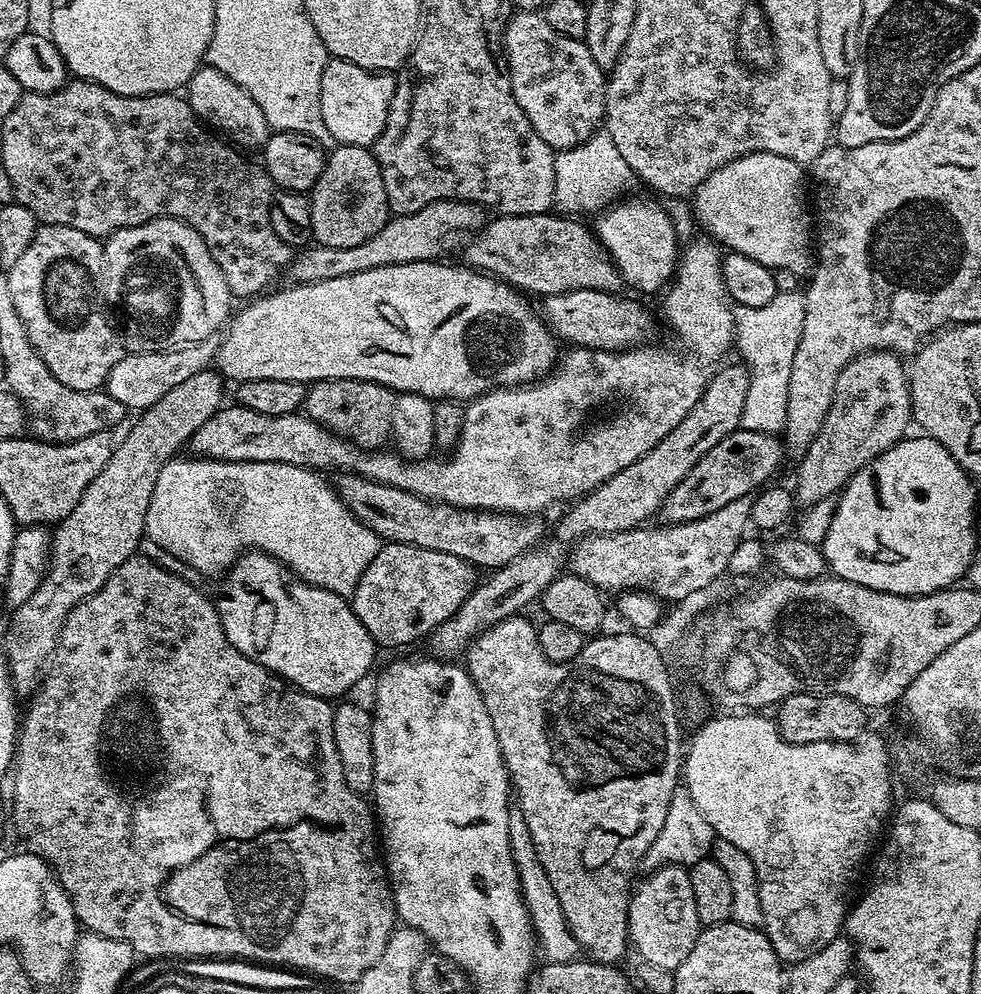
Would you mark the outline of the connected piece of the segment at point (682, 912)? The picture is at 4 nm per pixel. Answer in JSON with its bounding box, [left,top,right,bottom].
[628,864,702,970]

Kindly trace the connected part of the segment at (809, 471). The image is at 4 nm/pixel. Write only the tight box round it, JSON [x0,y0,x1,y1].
[794,352,912,506]

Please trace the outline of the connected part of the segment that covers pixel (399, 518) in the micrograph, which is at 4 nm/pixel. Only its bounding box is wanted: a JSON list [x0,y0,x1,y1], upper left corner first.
[334,472,544,570]

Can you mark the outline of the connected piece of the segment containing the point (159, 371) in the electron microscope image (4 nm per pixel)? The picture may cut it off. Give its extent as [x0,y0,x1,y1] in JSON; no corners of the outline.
[106,336,220,410]

